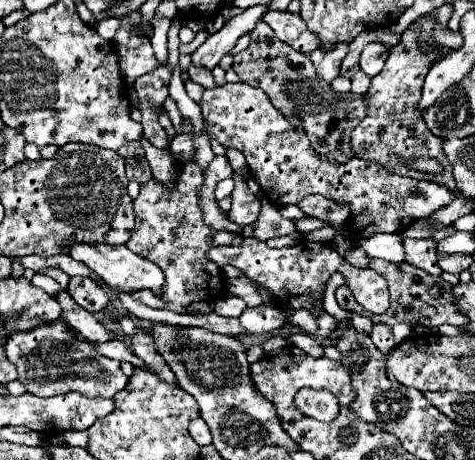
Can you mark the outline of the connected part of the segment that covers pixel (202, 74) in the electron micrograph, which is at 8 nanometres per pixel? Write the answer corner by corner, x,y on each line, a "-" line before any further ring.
188,65
186,73
188,73
188,77
190,77
194,83
200,83
200,85
206,87
206,89
212,89
212,87
214,87
214,77
212,77
210,69
206,69
206,67
202,67
202,65

